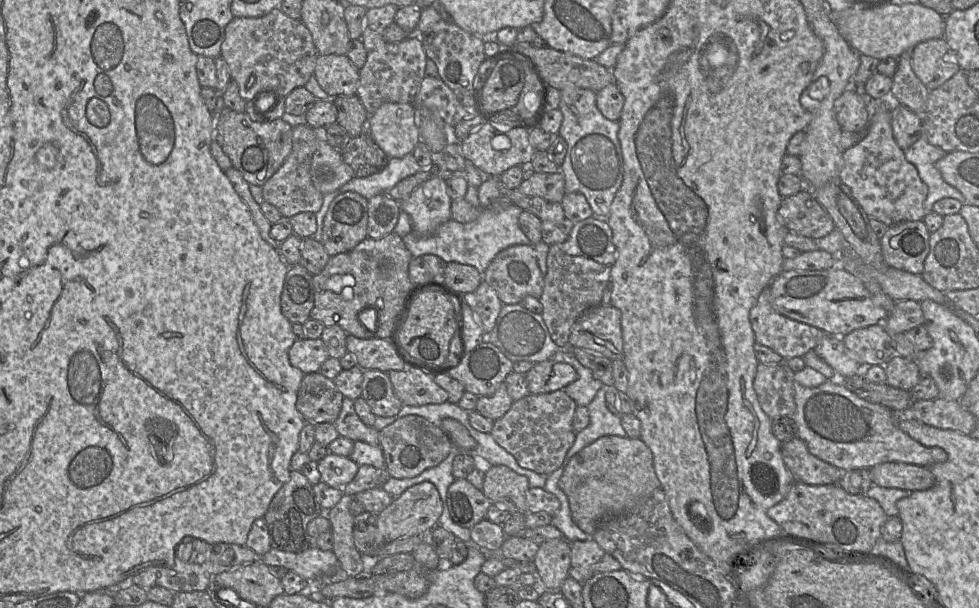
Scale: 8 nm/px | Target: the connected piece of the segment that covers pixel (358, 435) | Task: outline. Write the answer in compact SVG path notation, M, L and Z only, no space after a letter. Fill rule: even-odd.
M344 397L334 426L339 436L346 437L353 442L362 441L370 445L379 445L379 431L360 420L355 412L353 400L349 398Z

